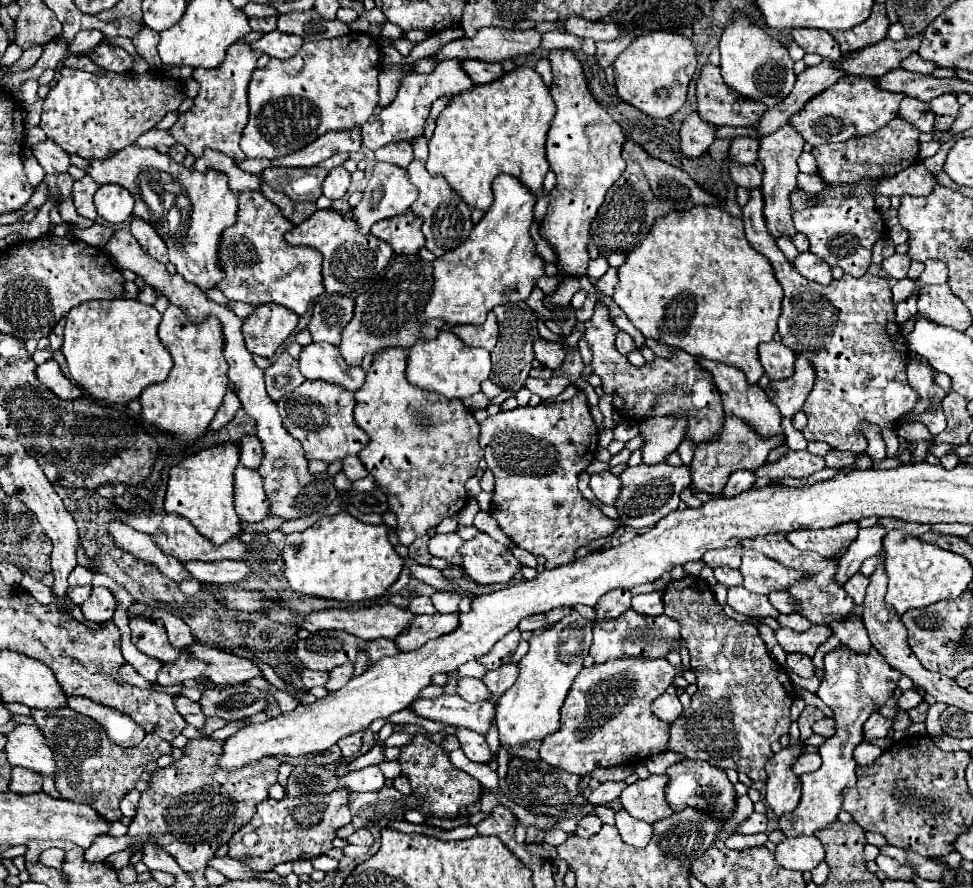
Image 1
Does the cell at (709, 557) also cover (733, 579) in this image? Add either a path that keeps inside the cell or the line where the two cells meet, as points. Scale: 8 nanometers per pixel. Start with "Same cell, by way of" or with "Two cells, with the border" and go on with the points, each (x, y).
Two cells, with the border (714, 570), (717, 567), (730, 567), (731, 569), (741, 570)

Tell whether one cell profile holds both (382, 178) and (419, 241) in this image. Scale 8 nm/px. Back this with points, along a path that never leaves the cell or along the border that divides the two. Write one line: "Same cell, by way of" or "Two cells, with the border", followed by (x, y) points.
Two cells, with the border (370, 234), (371, 227), (377, 221), (398, 217), (411, 210)

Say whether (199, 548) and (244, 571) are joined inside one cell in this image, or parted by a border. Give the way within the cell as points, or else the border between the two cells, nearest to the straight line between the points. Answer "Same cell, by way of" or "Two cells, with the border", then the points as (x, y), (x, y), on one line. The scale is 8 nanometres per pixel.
Two cells, with the border (183, 562), (189, 562), (192, 560), (202, 562), (220, 560), (243, 560)

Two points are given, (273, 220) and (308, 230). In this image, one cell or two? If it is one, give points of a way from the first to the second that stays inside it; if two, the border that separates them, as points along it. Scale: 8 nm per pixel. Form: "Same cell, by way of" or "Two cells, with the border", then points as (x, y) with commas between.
Two cells, with the border (294, 226), (293, 230), (285, 233), (285, 241), (289, 245), (315, 248), (322, 253), (322, 276), (325, 292)

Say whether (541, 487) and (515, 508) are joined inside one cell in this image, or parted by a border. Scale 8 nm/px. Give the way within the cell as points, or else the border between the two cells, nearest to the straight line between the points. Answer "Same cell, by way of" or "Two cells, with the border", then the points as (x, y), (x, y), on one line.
Same cell, by way of (526, 496)

